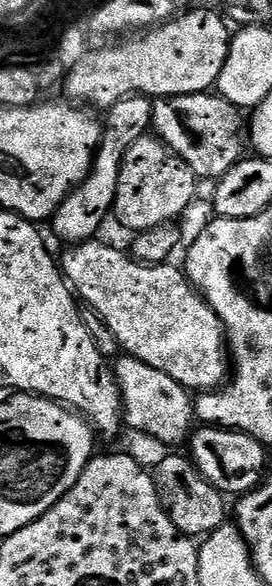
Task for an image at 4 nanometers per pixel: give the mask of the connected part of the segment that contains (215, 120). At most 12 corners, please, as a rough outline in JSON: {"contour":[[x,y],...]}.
{"contour":[[213,91],[156,98],[152,132],[202,182],[247,153],[242,110]]}

